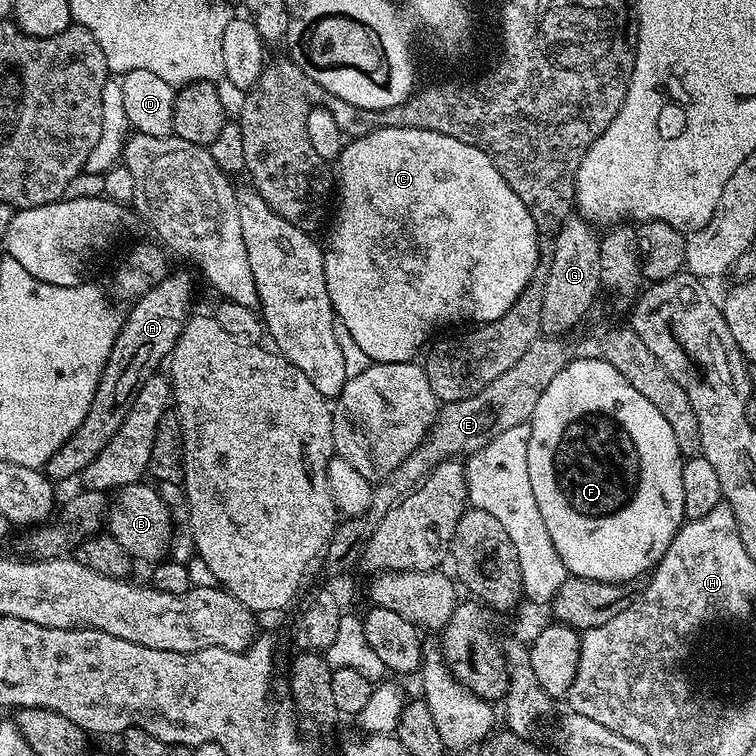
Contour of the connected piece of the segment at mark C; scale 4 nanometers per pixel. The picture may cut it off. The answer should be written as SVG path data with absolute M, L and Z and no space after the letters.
M425 128L374 130L374 134L358 136L345 143L339 160L334 164L334 184L338 189L340 205L337 208L335 205L334 215L331 217L332 229L328 232L328 245L325 243L322 248L326 290L330 294L337 321L350 330L354 342L358 342L358 346L366 352L370 360L377 364L409 363L415 357L412 355L429 343L428 335L439 324L456 324L459 320L472 320L473 325L491 324L493 320L502 318L502 314L506 314L506 310L514 306L518 294L526 290L540 261L542 241L536 233L534 218L530 218L530 210L522 206L522 198L518 198L518 194L510 190L506 178L498 174L498 166L494 166L491 158L478 146L470 146L470 142L462 142L458 138L450 138L446 134L438 134Z

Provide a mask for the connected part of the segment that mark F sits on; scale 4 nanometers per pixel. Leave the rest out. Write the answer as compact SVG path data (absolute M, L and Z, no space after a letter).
M602 358L596 360L573 359L546 386L542 398L538 398L538 406L534 406L531 418L530 446L526 450L526 466L530 466L530 486L534 486L534 499L538 501L538 510L542 513L542 522L546 522L546 534L550 534L550 542L554 542L554 550L558 550L558 558L566 566L566 570L573 576L581 576L587 580L624 584L628 580L636 580L640 575L651 573L666 554L674 534L680 525L685 523L684 503L682 502L682 466L685 457L680 455L678 441L674 439L674 430L670 430L670 422L662 418L662 413L650 403L650 398L638 394L610 362Z

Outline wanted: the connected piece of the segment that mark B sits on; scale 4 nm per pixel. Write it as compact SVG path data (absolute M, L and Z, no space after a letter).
M138 482L128 484L126 487L119 489L115 493L114 504L110 506L106 526L109 535L118 542L124 550L126 550L130 557L134 560L146 561L146 564L159 563L169 551L171 547L172 533L174 531L174 518L170 515L169 508L165 505L164 500L159 494L159 489L153 485L148 486L146 482Z

